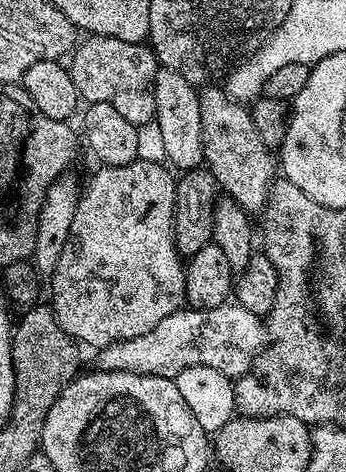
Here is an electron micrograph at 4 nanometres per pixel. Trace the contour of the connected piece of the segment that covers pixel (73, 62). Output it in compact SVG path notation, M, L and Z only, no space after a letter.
M87 35L85 39L83 44L81 41L73 49L68 60L72 82L76 82L79 97L86 104L108 102L108 106L114 107L133 124L145 126L151 123L156 110L154 83L160 67L153 48L145 43L120 42L107 36Z

